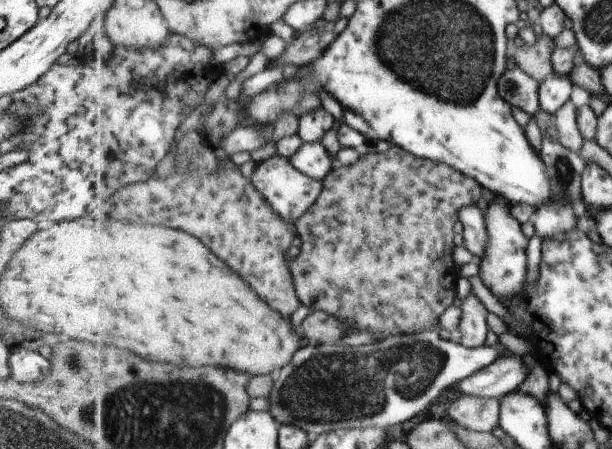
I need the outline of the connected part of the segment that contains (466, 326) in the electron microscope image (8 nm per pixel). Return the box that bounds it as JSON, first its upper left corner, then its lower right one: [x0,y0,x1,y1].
[459,293,489,349]

